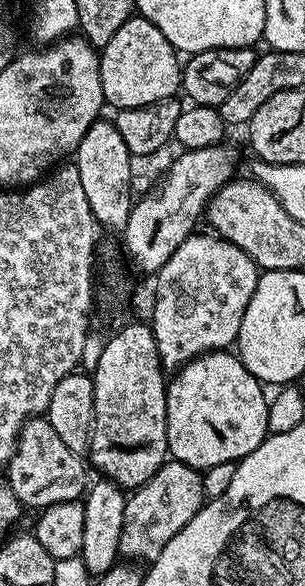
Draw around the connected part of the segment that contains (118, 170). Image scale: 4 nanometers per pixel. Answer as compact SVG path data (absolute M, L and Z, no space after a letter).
M98 118L80 139L80 144L73 153L73 167L79 170L79 180L83 192L87 195L93 219L102 227L124 229L130 210L135 203L131 196L131 162L133 155L119 134L114 121Z

